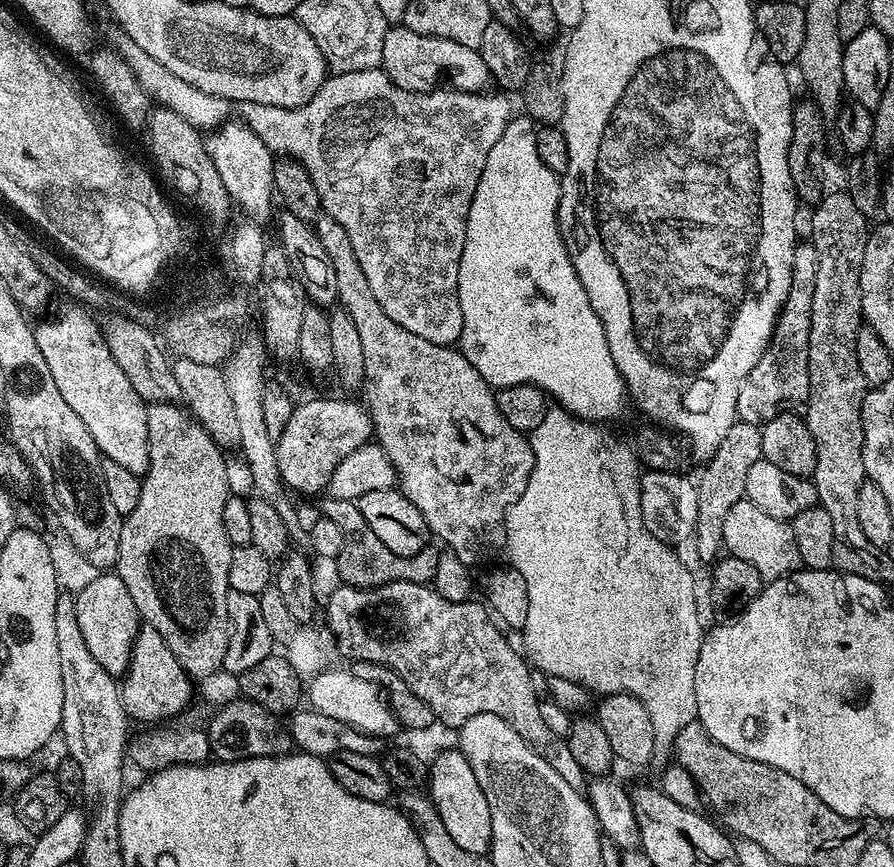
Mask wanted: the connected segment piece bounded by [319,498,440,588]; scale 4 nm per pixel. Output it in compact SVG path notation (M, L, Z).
M324 498L320 504L319 515L325 520L334 522L338 530L344 535L344 550L342 555L335 561L334 567L340 571L340 576L345 585L350 588L379 588L381 584L390 582L414 582L415 584L431 585L434 578L434 570L438 570L438 558L440 552L426 546L418 550L413 556L399 556L386 546L374 535L374 530L366 526L366 520L358 510L356 501L343 500L342 498Z

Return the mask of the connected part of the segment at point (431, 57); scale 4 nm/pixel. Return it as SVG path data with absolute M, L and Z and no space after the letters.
M403 26L389 27L386 38L382 42L380 68L390 78L390 82L394 82L402 90L410 90L411 92L430 92L441 86L457 88L459 92L483 92L490 84L486 62L482 62L477 49L462 46L462 42L450 42L446 38L414 34L414 30Z

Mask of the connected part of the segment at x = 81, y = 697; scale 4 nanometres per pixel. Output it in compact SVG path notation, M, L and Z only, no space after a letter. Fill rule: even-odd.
M57 595L56 617L54 618L54 634L58 634L58 659L62 662L62 718L60 719L60 732L64 736L64 744L68 747L67 755L78 766L82 766L83 792L90 792L96 788L96 800L91 805L92 812L90 822L104 822L118 826L120 817L120 802L126 795L124 788L124 760L126 764L126 749L130 744L128 727L130 721L124 714L124 707L120 701L120 686L117 677L106 674L102 666L98 666L94 654L86 647L86 641L82 638L82 630L78 630L78 618L76 617L76 601L71 595Z

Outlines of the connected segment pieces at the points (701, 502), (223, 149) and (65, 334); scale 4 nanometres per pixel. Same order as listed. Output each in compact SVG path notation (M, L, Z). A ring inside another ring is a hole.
M737 419L730 426L726 438L718 445L718 450L703 465L698 475L698 522L694 533L696 556L705 566L711 565L721 555L724 548L722 526L726 522L726 514L734 507L734 502L745 499L746 473L754 462L762 458L762 434L754 424ZM720 552L720 553L719 553Z
M225 122L219 128L209 131L204 141L204 149L210 154L210 162L214 164L214 170L218 170L222 178L222 186L226 186L228 197L245 212L247 219L252 222L260 220L271 221L274 216L274 174L272 162L274 153L250 130L243 122Z
M68 302L53 320L37 323L34 333L38 350L42 350L46 366L50 366L62 399L82 418L86 430L90 430L90 438L94 438L101 457L118 462L130 474L143 477L150 464L146 401L130 386L118 362L114 362L101 325L97 321L95 324L87 314L83 307Z

